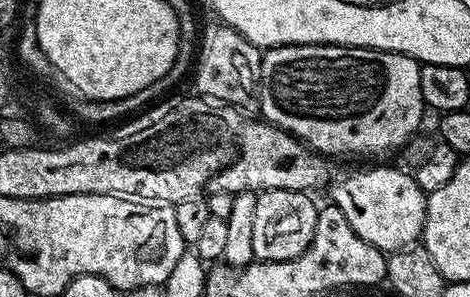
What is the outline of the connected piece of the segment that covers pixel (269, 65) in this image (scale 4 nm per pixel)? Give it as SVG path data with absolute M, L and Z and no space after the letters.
M286 44L280 48L269 48L262 53L257 69L257 104L262 119L268 124L276 124L278 128L284 128L290 136L296 136L307 147L319 153L320 156L334 158L334 156L379 156L382 152L391 152L399 148L419 128L423 120L425 105L421 94L421 65L411 56L400 52L386 52L376 48L346 48L340 44Z

